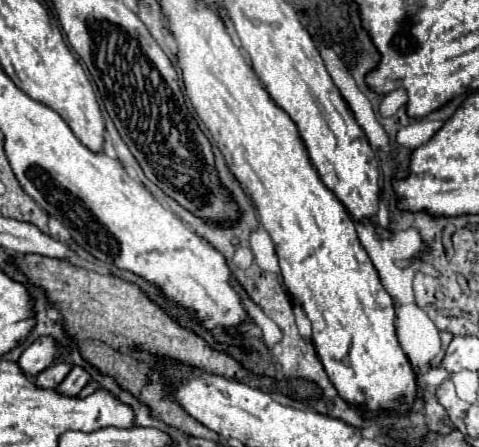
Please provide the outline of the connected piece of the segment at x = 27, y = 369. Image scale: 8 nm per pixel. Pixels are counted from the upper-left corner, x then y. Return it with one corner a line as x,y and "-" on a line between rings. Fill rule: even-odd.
42,336
38,340
34,340
20,356
18,366
22,368
22,372
28,378
38,376
42,370
46,370
50,364
54,364
54,360
58,356
66,356
66,350
56,350
56,344
52,338

